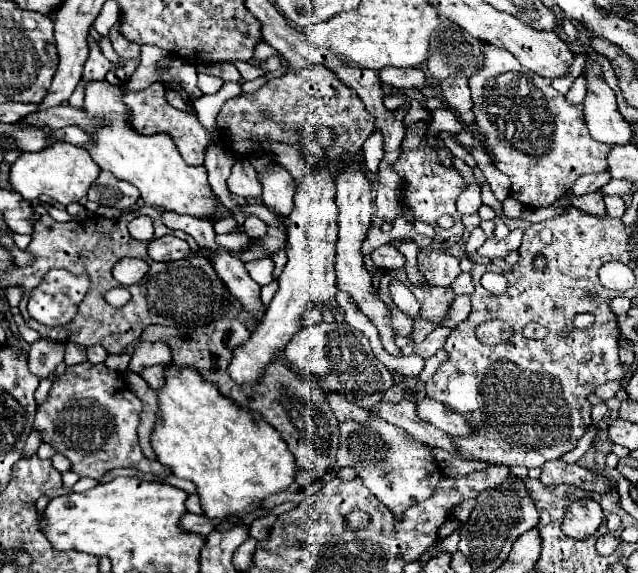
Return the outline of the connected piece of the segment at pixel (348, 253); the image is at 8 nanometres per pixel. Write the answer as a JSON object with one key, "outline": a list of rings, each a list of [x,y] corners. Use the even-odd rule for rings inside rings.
{"outline":[[[345,166],[339,176],[337,176],[337,198],[335,204],[339,208],[339,240],[337,240],[337,264],[335,264],[335,272],[337,272],[337,286],[347,292],[351,296],[351,300],[355,302],[355,306],[359,308],[359,312],[363,312],[379,330],[379,338],[383,348],[391,354],[391,356],[401,356],[399,346],[395,344],[397,332],[391,328],[391,310],[389,306],[379,298],[375,286],[373,286],[373,278],[371,274],[365,270],[365,262],[363,262],[363,254],[361,254],[361,246],[363,240],[367,236],[367,230],[371,228],[371,220],[373,220],[373,200],[371,200],[371,188],[369,188],[369,180],[365,178],[365,172],[361,168],[353,168],[353,166]]]}

